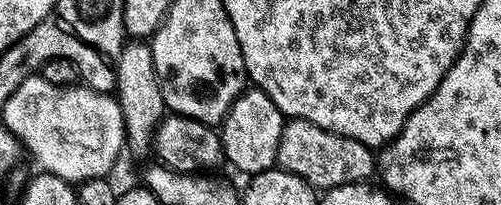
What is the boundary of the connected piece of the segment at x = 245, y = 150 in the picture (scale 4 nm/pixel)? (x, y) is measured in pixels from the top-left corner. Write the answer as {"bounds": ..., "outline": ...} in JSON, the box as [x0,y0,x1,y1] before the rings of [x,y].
{"bounds":[219,89,285,177],"outline":[[[258,89],[244,90],[231,102],[227,116],[223,119],[219,139],[223,143],[223,157],[229,164],[232,163],[239,171],[244,171],[247,177],[270,171],[276,166],[281,145],[281,133],[285,117],[269,101],[264,91]]]}

